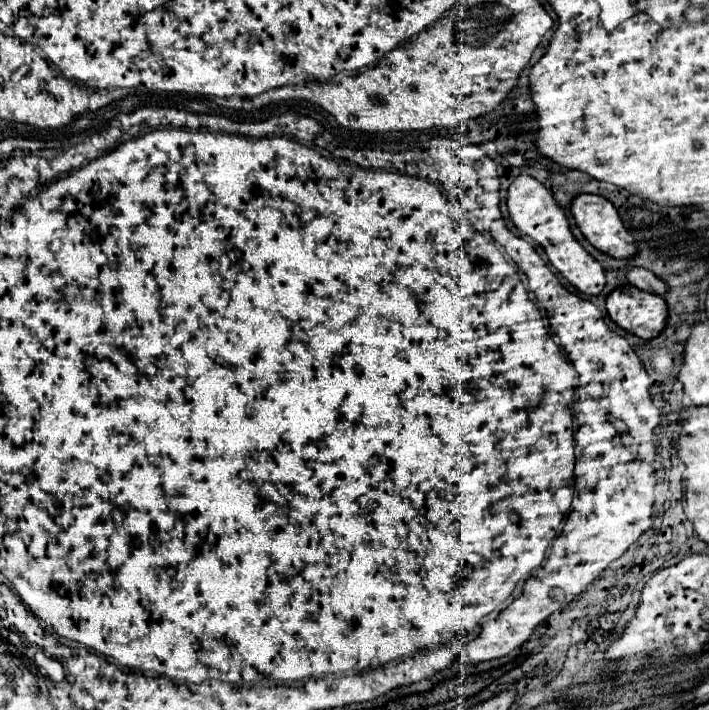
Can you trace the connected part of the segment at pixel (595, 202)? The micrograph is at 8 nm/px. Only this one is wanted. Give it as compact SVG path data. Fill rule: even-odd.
M578 195L572 201L572 215L584 237L598 251L624 261L636 255L636 241L608 199L600 195Z

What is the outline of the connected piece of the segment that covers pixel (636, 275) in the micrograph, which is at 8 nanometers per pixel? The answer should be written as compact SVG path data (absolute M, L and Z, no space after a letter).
M632 267L632 269L628 269L628 281L634 285L634 287L638 287L638 289L642 289L642 291L648 291L648 293L656 293L656 295L666 295L668 293L668 285L660 279L660 277L656 277L652 271L648 271L648 269L642 269L642 267Z

